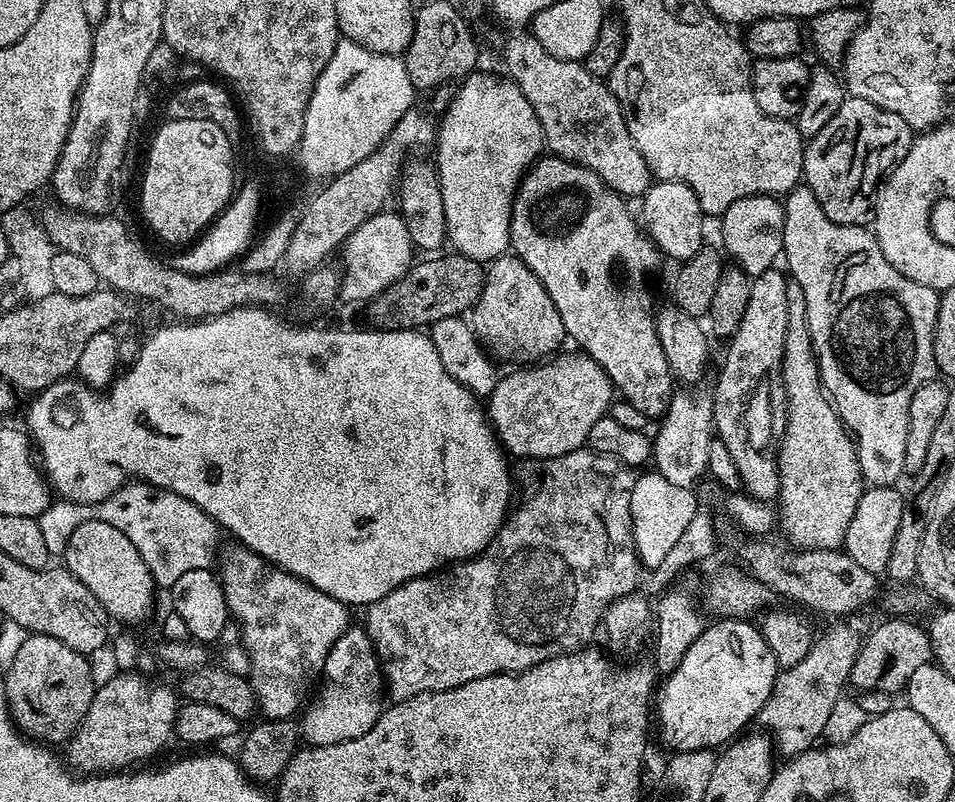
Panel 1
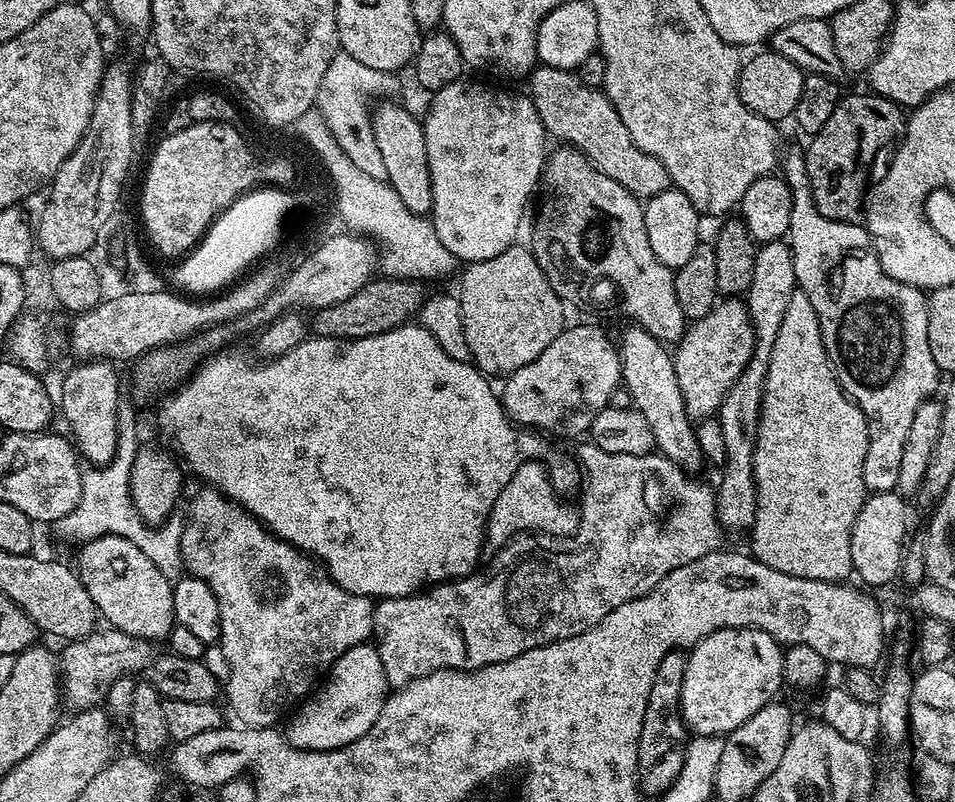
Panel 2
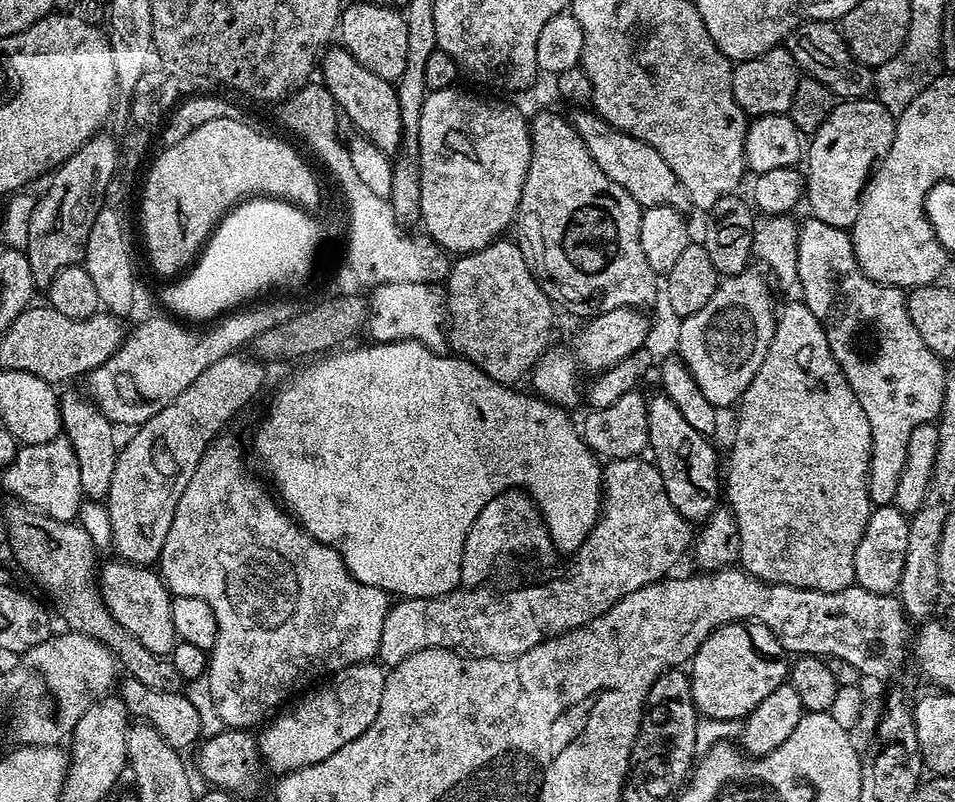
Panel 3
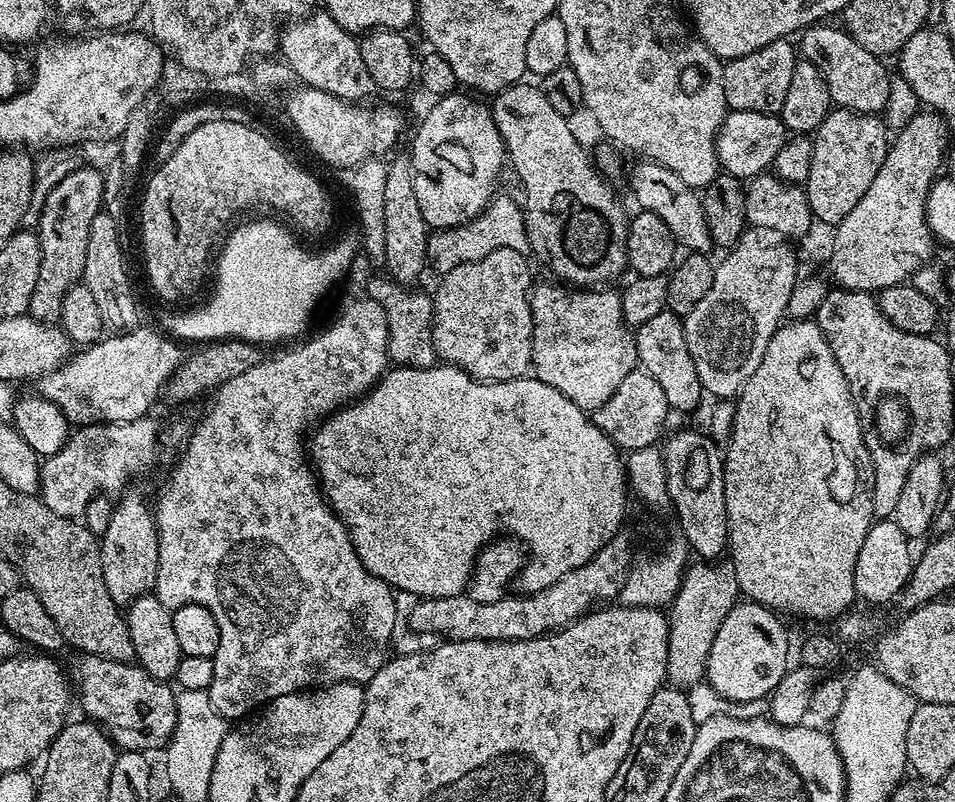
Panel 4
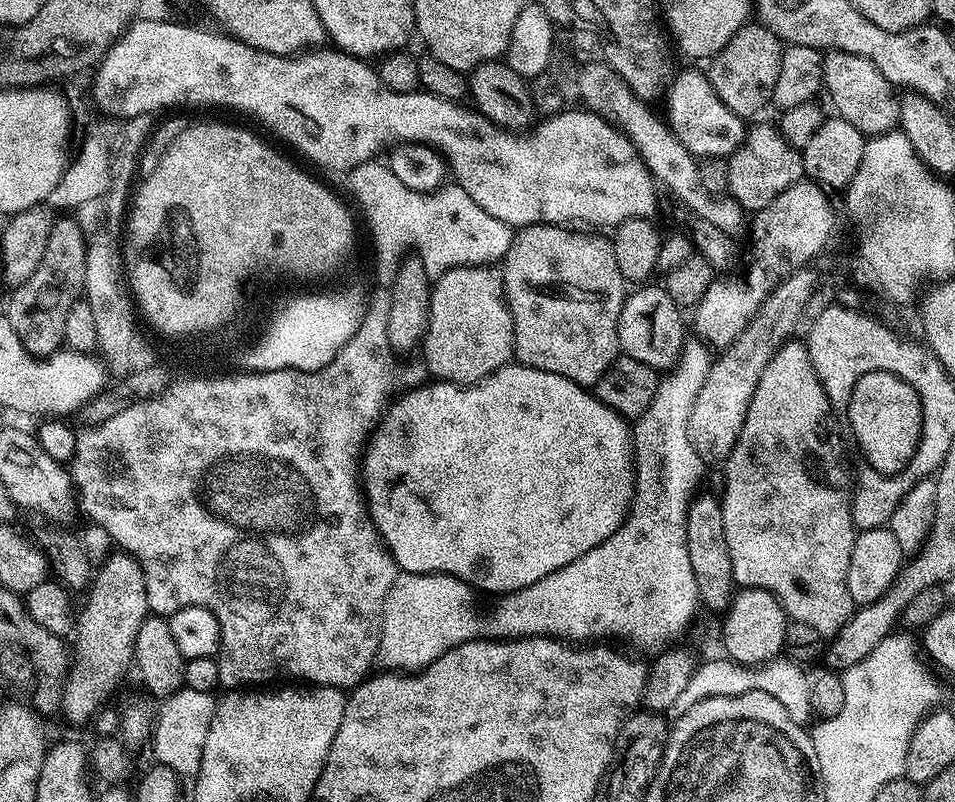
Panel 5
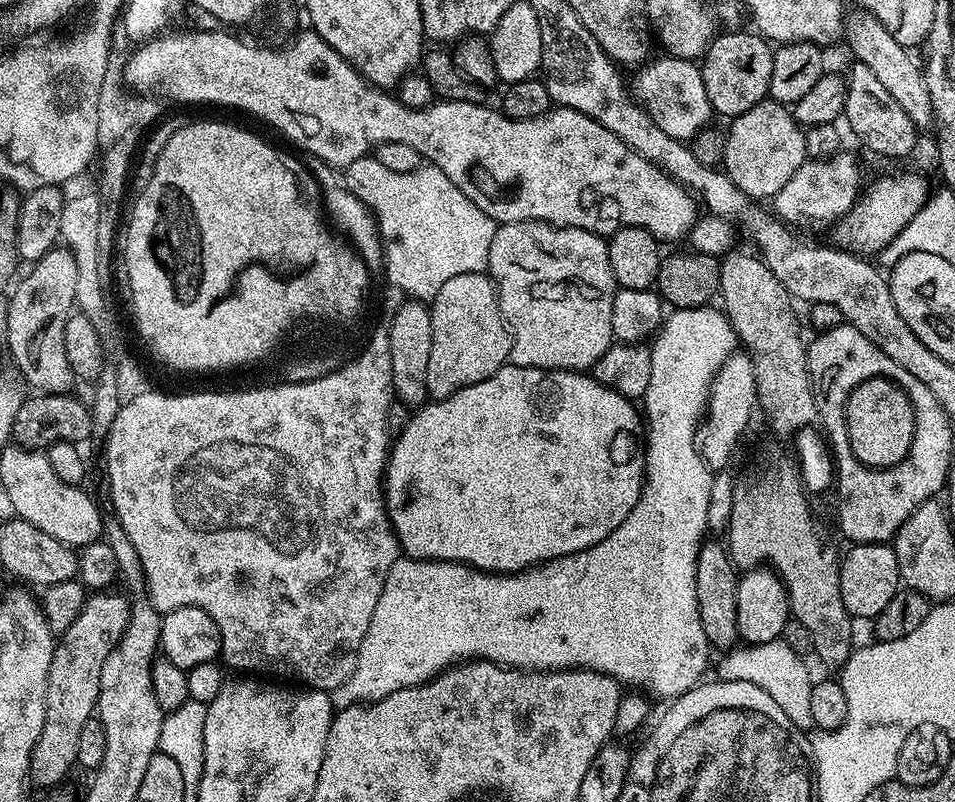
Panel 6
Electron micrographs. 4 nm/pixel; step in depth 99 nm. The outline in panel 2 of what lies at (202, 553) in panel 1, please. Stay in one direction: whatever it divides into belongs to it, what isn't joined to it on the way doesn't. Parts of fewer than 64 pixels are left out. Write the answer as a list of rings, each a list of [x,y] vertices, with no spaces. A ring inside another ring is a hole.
[[[122,400],[118,410],[118,442],[115,443],[115,456],[106,465],[101,465],[83,473],[82,494],[78,506],[52,525],[52,531],[64,540],[83,542],[104,536],[118,536],[131,540],[150,562],[157,566],[168,579],[177,579],[183,571],[181,554],[181,534],[183,519],[173,514],[161,525],[148,525],[138,514],[129,494],[130,470],[133,469],[134,458],[140,452],[142,441],[138,430],[138,416],[128,400]]]

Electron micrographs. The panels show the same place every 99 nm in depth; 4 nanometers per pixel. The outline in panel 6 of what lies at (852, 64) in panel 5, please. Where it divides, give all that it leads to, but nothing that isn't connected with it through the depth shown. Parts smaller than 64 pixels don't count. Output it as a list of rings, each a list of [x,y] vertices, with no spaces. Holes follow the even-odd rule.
[[[853,63],[852,77],[847,77],[848,92],[844,96],[843,119],[848,119],[848,124],[852,127],[852,132],[869,148],[872,152],[877,152],[880,156],[904,156],[916,144],[918,129],[916,124],[906,114],[906,110],[898,104],[894,94],[878,82],[874,70],[870,70],[866,65]]]

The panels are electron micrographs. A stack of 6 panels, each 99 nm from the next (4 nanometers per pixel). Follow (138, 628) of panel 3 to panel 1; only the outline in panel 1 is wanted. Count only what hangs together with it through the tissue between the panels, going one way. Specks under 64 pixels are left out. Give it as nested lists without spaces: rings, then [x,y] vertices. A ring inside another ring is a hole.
[[[97,519],[86,521],[82,526],[78,526],[70,534],[69,544],[62,555],[62,564],[74,578],[78,578],[78,582],[82,582],[82,586],[86,586],[86,590],[94,594],[94,598],[98,598],[98,602],[108,611],[113,621],[121,620],[124,626],[134,626],[130,624],[140,624],[151,614],[152,603],[155,602],[158,594],[157,584],[142,555],[134,548],[134,543],[130,542],[130,539],[126,538],[117,527]]]

